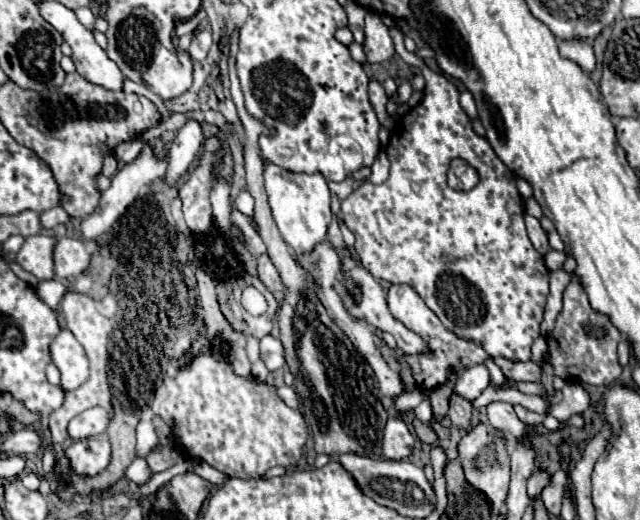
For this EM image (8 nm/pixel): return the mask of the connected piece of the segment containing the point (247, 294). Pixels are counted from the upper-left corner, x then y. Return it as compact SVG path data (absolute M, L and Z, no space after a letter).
M249 286L249 288L243 290L241 304L243 304L243 308L245 308L249 314L253 314L253 316L259 316L259 314L263 314L263 312L267 310L267 302L265 302L263 294L261 294L259 290L255 290L253 286Z

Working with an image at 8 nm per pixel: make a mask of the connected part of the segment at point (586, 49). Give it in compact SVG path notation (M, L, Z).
M571 38L571 40L559 40L559 52L561 56L577 62L585 72L591 72L595 68L595 54L587 40L583 38Z

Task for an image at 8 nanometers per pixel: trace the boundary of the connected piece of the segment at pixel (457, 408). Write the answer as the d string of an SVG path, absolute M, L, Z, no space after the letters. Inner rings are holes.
M453 394L449 400L449 418L451 418L453 426L457 426L459 430L469 430L471 414L473 414L471 402Z

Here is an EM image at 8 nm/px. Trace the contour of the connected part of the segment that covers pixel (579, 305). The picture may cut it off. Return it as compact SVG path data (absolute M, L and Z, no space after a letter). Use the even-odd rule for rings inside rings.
M577 274L571 278L571 282L567 284L567 288L563 292L563 310L559 312L559 316L555 320L555 328L551 330L551 334L547 338L549 338L549 344L547 344L545 362L549 362L553 366L553 374L563 378L563 380L573 378L573 380L579 380L583 384L609 386L623 372L623 366L617 360L617 344L619 344L621 334L609 322L609 316L605 316L605 314L601 314L589 306L583 282ZM585 322L591 322L595 326L605 328L607 336L603 340L595 340L595 338L587 336L581 328Z

